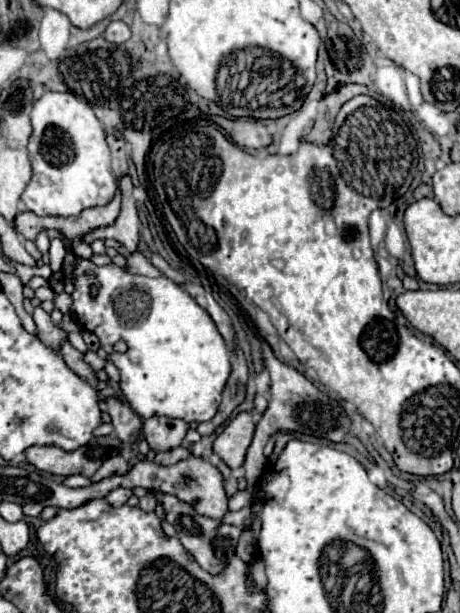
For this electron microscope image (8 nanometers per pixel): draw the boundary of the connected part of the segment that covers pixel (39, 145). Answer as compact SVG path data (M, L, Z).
M45 92L35 104L31 112L31 124L33 132L29 138L29 158L33 166L33 178L23 192L23 204L27 210L35 212L37 216L77 216L85 208L93 206L105 206L111 202L117 180L111 172L111 152L105 142L105 130L89 104L81 102L69 92Z

